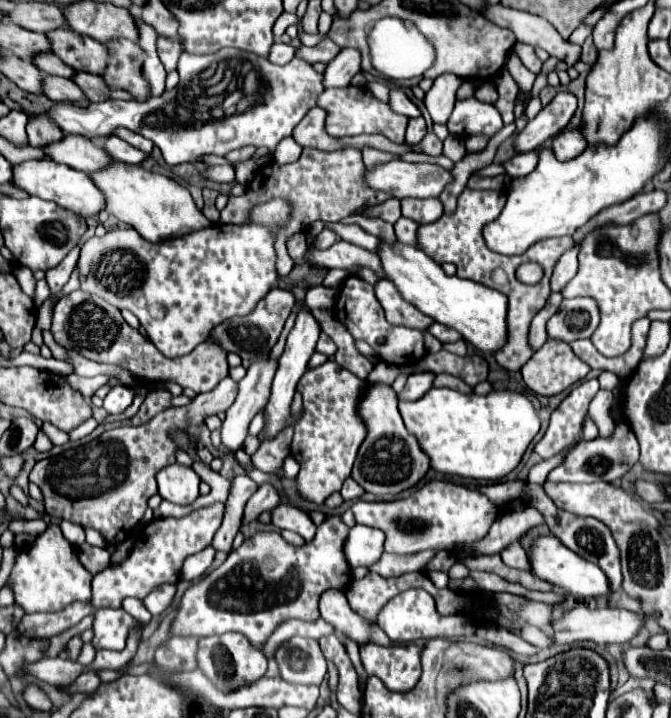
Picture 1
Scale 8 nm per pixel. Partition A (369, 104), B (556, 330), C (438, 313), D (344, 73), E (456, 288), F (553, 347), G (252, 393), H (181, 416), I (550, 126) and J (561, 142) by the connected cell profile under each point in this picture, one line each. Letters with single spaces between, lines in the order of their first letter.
A
B
C E
D
F
G
H
I
J

